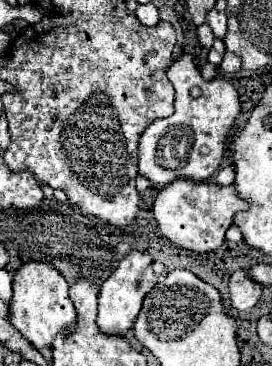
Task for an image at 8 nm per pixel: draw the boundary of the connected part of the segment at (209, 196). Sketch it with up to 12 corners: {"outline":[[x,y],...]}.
{"outline":[[177,179],[153,203],[177,247],[211,253],[247,203],[233,185]]}

